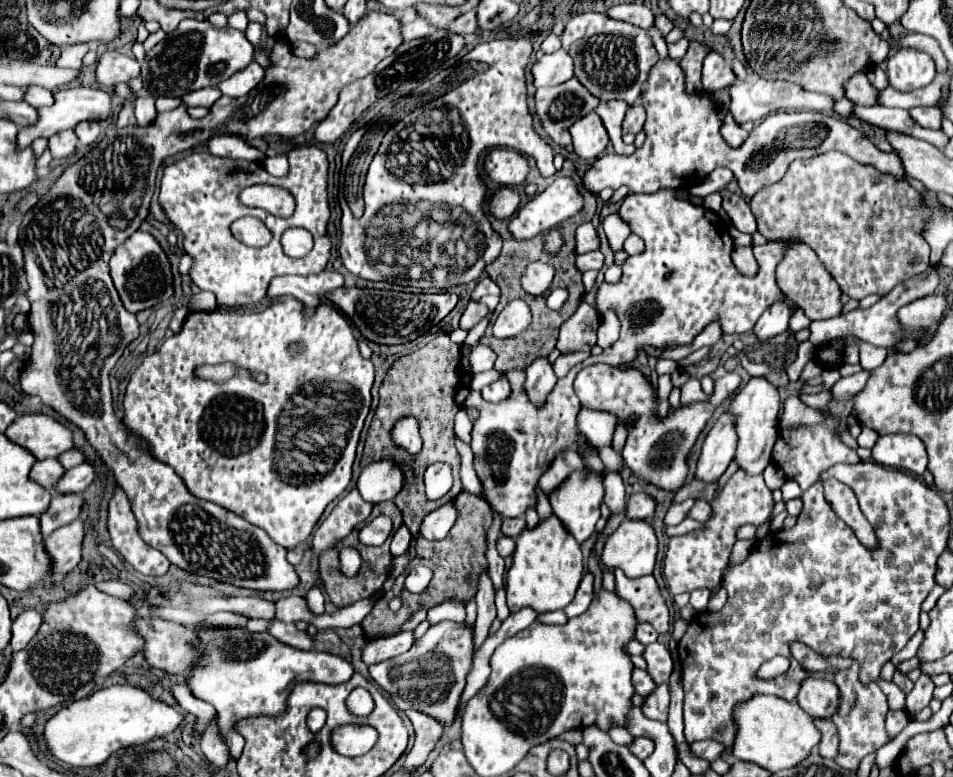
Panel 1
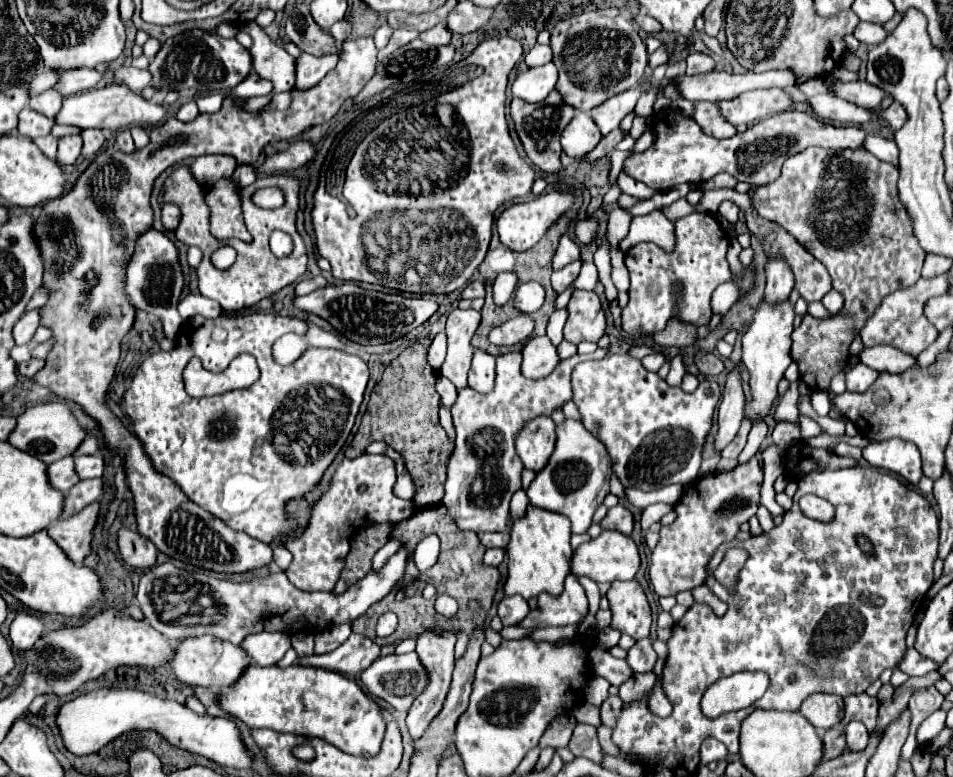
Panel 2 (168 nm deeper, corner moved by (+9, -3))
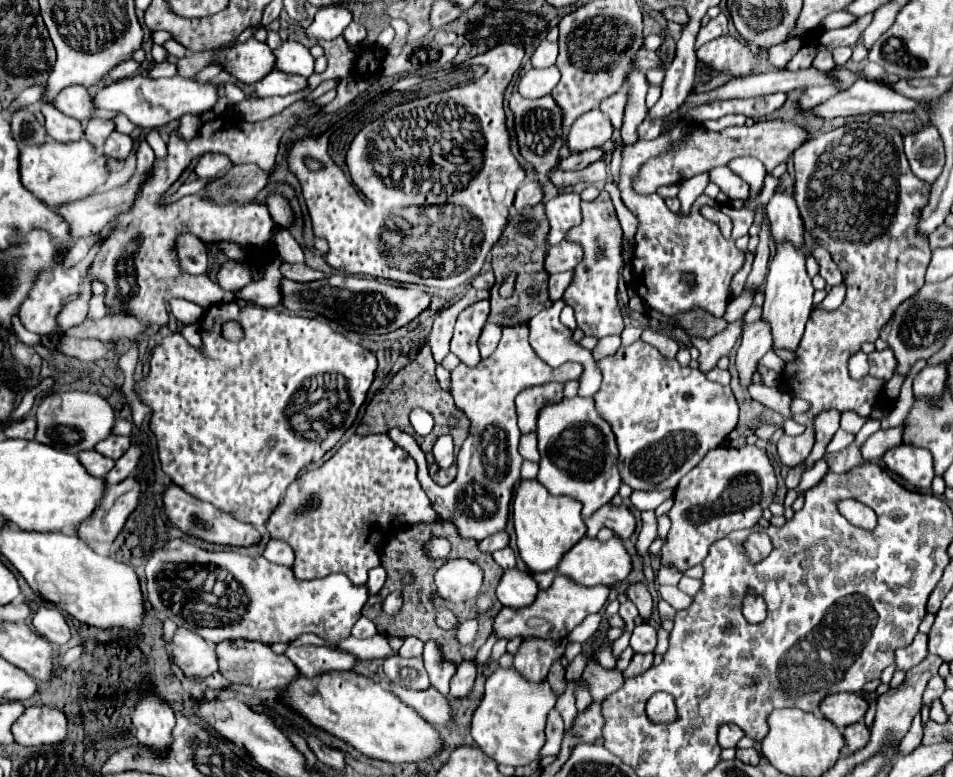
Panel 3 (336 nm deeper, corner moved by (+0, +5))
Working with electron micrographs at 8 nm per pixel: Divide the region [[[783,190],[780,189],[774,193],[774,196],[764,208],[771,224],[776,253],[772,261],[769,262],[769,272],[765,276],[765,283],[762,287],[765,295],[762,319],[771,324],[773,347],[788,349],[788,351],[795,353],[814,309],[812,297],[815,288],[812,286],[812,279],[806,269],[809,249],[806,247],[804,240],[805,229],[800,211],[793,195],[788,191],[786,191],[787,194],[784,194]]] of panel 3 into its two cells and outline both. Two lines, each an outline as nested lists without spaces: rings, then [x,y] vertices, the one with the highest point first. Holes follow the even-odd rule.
[[[780,189],[774,193],[774,196],[764,208],[769,217],[773,239],[775,243],[784,240],[791,241],[808,257],[809,249],[805,244],[805,229],[798,205],[793,195],[788,191],[786,191],[787,194],[784,194],[783,190]]]
[[[791,241],[775,243],[776,253],[768,265],[768,275],[763,283],[765,295],[762,319],[772,327],[773,347],[788,349],[795,353],[804,329],[814,309],[812,297],[814,286],[806,269],[807,257]]]

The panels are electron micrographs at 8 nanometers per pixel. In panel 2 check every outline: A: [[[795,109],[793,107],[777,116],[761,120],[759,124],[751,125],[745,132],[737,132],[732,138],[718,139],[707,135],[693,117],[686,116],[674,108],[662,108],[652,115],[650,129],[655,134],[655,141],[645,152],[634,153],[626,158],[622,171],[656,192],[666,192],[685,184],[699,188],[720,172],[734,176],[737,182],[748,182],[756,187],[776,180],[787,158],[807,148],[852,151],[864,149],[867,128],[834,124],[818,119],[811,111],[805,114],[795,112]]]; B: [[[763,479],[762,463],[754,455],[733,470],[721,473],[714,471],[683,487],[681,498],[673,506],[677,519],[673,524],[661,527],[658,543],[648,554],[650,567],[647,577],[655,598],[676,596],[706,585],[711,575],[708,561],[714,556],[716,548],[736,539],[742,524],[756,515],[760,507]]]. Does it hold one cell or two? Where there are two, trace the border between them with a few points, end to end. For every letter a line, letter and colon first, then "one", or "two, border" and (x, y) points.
A: one
B: one

